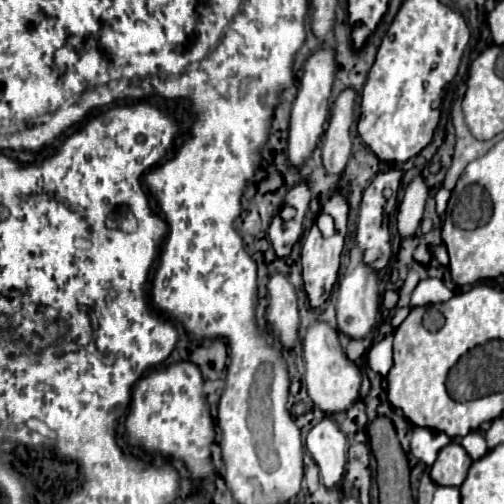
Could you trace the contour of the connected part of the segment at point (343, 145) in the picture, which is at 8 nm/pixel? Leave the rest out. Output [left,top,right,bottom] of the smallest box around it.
[322,90,356,174]

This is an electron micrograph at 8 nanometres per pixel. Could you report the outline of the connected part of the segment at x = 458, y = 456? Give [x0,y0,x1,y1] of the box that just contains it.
[430,442,472,486]

